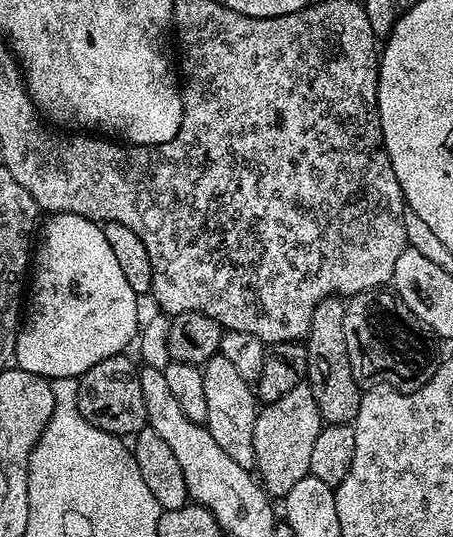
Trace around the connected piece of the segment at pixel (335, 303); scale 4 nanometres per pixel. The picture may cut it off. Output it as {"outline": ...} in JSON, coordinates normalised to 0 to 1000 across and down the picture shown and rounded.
{"outline":[[[740,549],[720,553],[689,579],[689,601],[680,624],[671,631],[675,646],[675,700],[673,715],[684,719],[689,743],[698,747],[698,758],[706,765],[713,786],[724,791],[768,791],[781,782],[781,775],[795,765],[795,743],[801,726],[795,719],[792,704],[781,700],[773,670],[768,669],[768,639],[759,639],[759,579],[764,561]]]}

